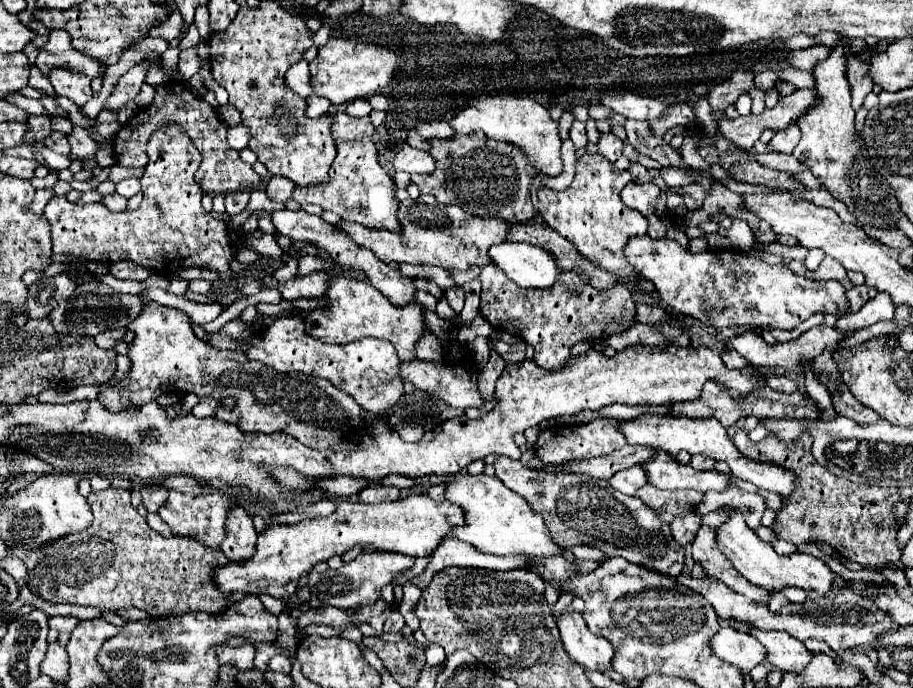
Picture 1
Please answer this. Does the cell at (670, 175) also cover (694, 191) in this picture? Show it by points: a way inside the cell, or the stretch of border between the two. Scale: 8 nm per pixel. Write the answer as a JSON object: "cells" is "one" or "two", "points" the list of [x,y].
{"cells":"two","points":[[669,188],[680,188],[686,185],[695,184]]}

